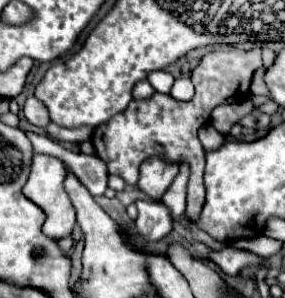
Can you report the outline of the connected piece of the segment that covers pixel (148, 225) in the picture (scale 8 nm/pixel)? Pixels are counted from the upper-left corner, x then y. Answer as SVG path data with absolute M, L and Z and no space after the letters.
M134 201L138 209L136 219L136 233L144 241L160 241L172 231L172 217L170 211L162 203L148 203L148 201Z

